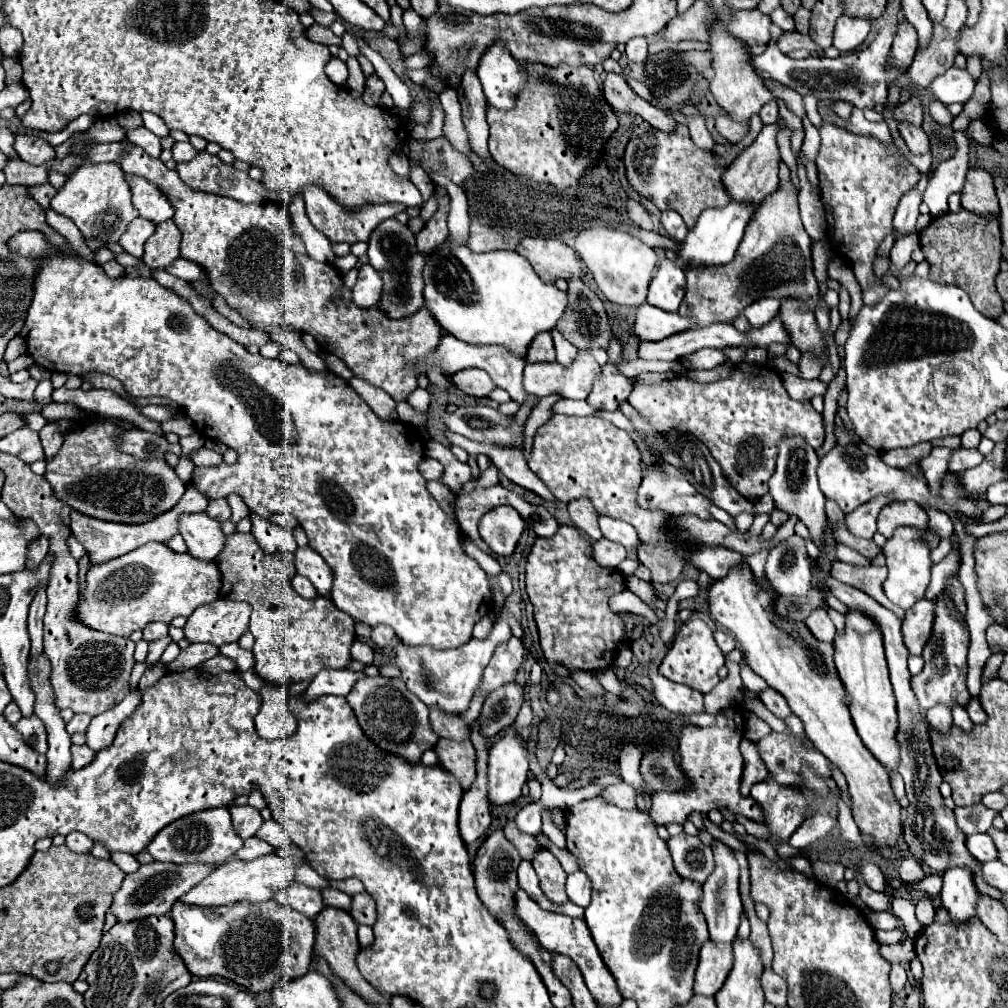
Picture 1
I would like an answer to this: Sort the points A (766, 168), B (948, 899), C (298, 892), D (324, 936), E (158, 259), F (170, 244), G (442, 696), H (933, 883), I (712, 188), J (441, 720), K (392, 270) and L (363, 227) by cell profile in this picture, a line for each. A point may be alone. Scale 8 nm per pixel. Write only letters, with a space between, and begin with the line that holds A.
A
B
C
D
E F
G
H
I
J
K
L

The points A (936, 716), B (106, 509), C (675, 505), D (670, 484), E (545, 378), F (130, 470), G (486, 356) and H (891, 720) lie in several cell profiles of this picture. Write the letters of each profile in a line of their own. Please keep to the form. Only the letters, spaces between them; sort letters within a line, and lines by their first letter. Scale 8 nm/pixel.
A
B F
C D
E
G
H

